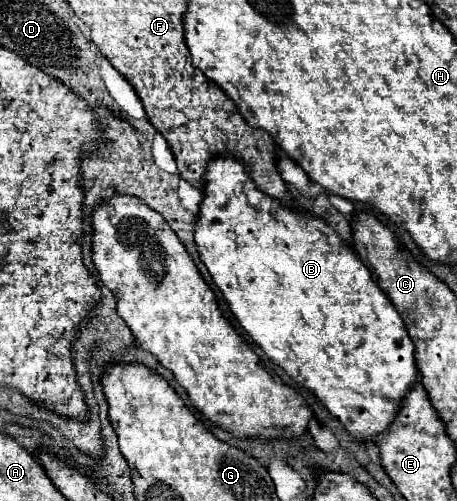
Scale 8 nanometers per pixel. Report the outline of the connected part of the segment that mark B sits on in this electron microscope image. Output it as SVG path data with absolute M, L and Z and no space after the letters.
M235 158L211 160L211 166L207 166L205 182L207 184L205 184L205 194L203 194L203 202L201 202L201 212L199 212L199 220L195 224L195 244L197 244L197 250L199 250L203 264L207 266L209 274L213 276L213 282L217 284L217 288L223 292L223 296L225 296L231 312L235 314L237 322L241 324L241 328L253 338L253 342L279 368L283 368L297 384L301 384L303 388L313 392L323 402L323 406L331 412L331 416L335 416L357 442L365 444L365 442L375 440L383 432L387 432L387 428L391 428L391 424L395 422L395 416L399 414L403 398L419 382L419 372L417 372L417 364L415 364L415 356L413 356L413 352L415 352L413 340L407 336L405 324L403 324L401 316L397 314L397 310L393 308L393 304L389 302L389 298L383 296L379 286L373 282L367 266L357 258L355 252L351 252L341 242L341 238L323 220L319 220L315 216L307 216L299 210L289 210L289 208L281 206L279 202L275 202L271 196L263 194L255 186L255 182L249 178L243 164L239 164Z

